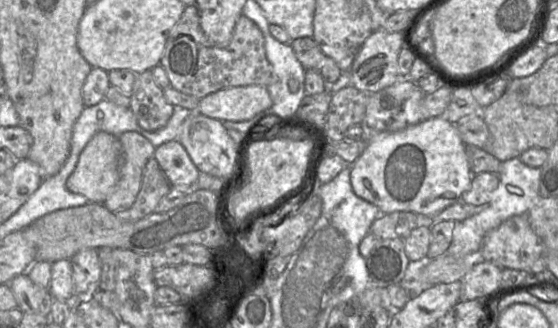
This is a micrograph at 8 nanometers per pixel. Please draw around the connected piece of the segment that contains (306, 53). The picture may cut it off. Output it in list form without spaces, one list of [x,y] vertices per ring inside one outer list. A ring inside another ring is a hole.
[[[313,37],[294,39],[291,47],[302,66],[320,73],[327,85],[334,84],[339,79],[342,70],[322,52]]]

